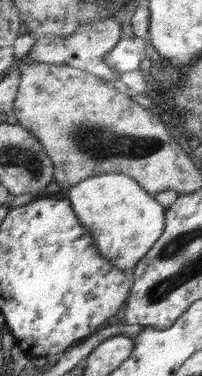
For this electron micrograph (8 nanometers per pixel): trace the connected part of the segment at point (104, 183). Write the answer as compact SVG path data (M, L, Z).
M99 174L72 186L68 193L77 218L96 240L101 254L121 270L134 270L137 262L162 235L165 206L153 200L153 196L129 175Z

